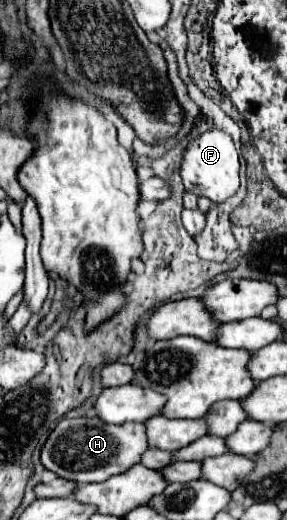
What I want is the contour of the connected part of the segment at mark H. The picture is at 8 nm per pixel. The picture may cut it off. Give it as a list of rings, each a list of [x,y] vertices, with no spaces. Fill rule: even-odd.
[[[77,417],[77,419],[61,419],[61,423],[55,427],[55,431],[41,447],[39,457],[45,469],[53,471],[61,479],[69,479],[81,485],[105,481],[113,475],[127,471],[129,467],[139,463],[145,449],[147,437],[143,423],[109,425],[97,417]]]

